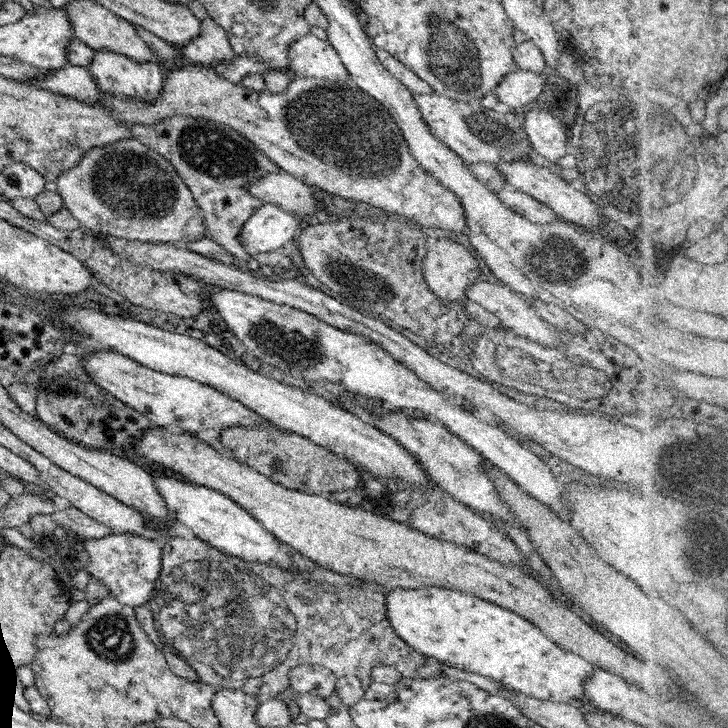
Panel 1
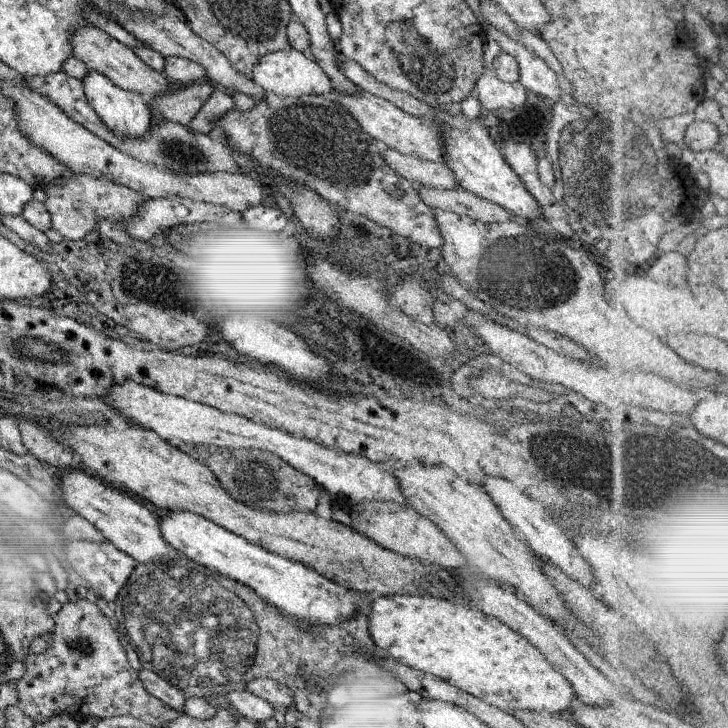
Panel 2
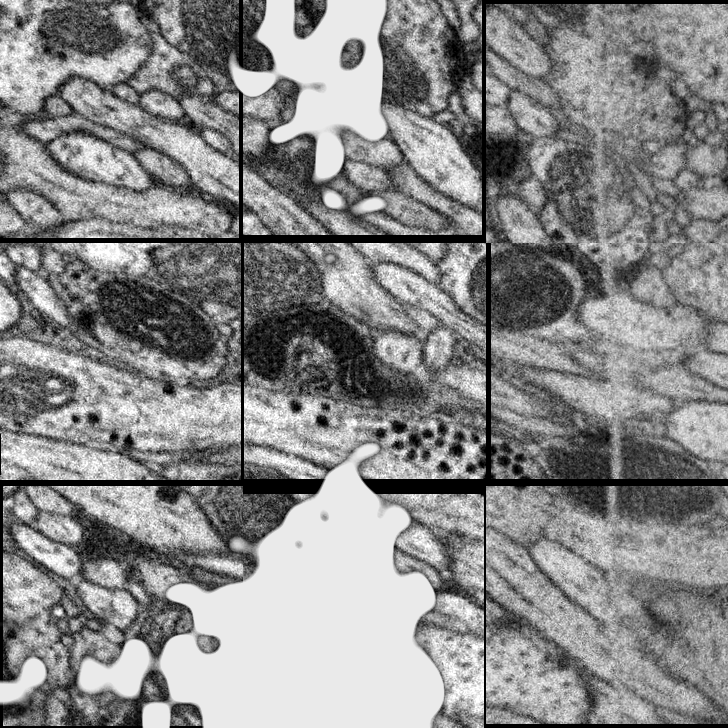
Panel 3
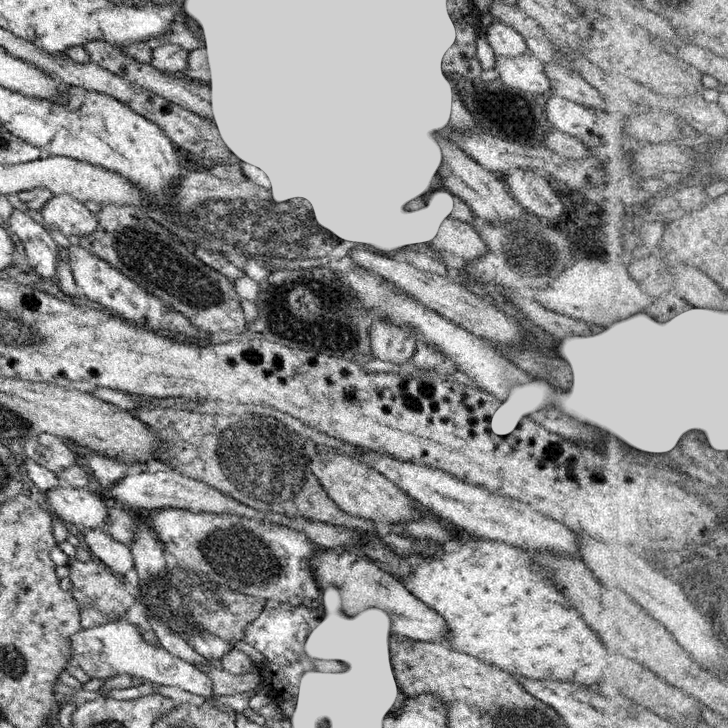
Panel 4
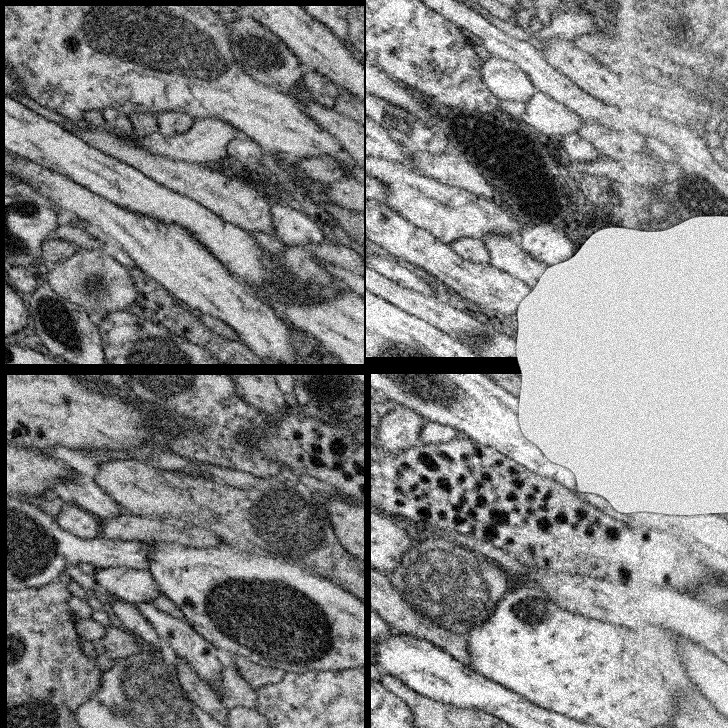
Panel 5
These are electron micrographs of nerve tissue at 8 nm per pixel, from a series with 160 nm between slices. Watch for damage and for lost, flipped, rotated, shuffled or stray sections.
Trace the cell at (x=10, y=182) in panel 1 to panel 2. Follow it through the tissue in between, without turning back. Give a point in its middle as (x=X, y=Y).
(x=10, y=193)

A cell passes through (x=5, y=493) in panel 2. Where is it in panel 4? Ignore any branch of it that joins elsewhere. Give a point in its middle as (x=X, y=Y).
(x=77, y=506)

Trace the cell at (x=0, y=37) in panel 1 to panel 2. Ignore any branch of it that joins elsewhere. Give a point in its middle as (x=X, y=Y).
(x=29, y=29)

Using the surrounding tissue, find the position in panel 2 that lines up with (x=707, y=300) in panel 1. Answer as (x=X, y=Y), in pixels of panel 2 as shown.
(x=678, y=316)

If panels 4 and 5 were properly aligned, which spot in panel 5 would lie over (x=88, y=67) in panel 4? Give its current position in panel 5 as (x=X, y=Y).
(x=103, y=128)

